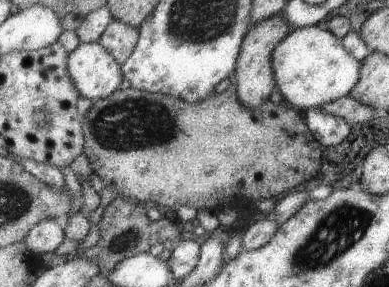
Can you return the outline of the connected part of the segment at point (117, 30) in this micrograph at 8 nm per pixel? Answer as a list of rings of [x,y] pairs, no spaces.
[[[113,20],[99,43],[106,47],[117,61],[123,65],[134,54],[140,38],[140,28],[134,28],[121,20]]]

